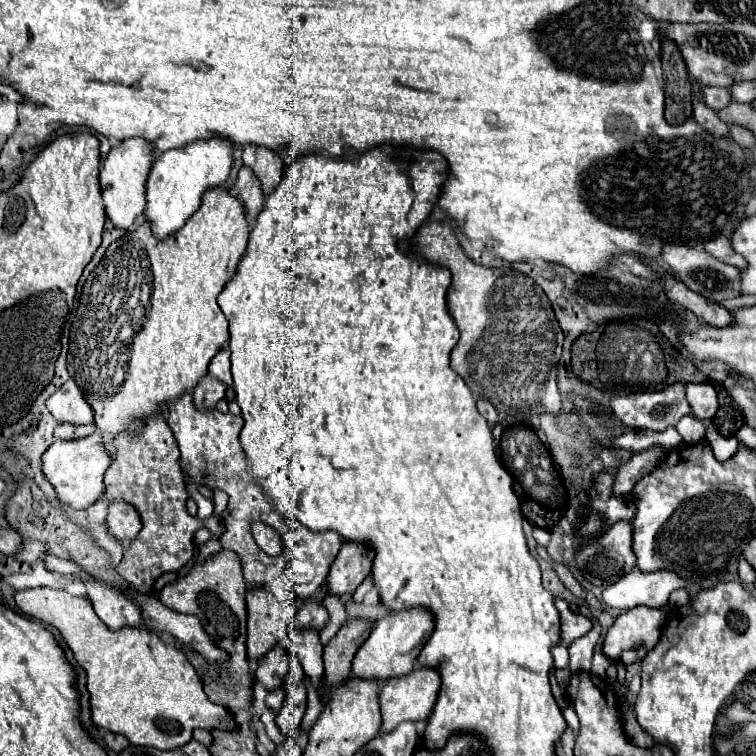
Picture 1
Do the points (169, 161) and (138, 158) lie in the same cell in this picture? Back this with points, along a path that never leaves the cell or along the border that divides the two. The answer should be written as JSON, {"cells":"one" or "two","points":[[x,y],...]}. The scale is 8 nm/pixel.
{"cells":"two","points":[[142,218],[146,205],[145,193],[147,177],[150,173],[154,160]]}

